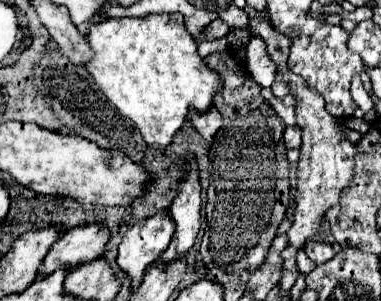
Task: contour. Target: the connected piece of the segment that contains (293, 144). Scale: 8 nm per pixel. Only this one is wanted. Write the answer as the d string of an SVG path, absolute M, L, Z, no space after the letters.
M289 126L283 134L285 146L287 148L299 148L301 146L301 128L299 126Z

